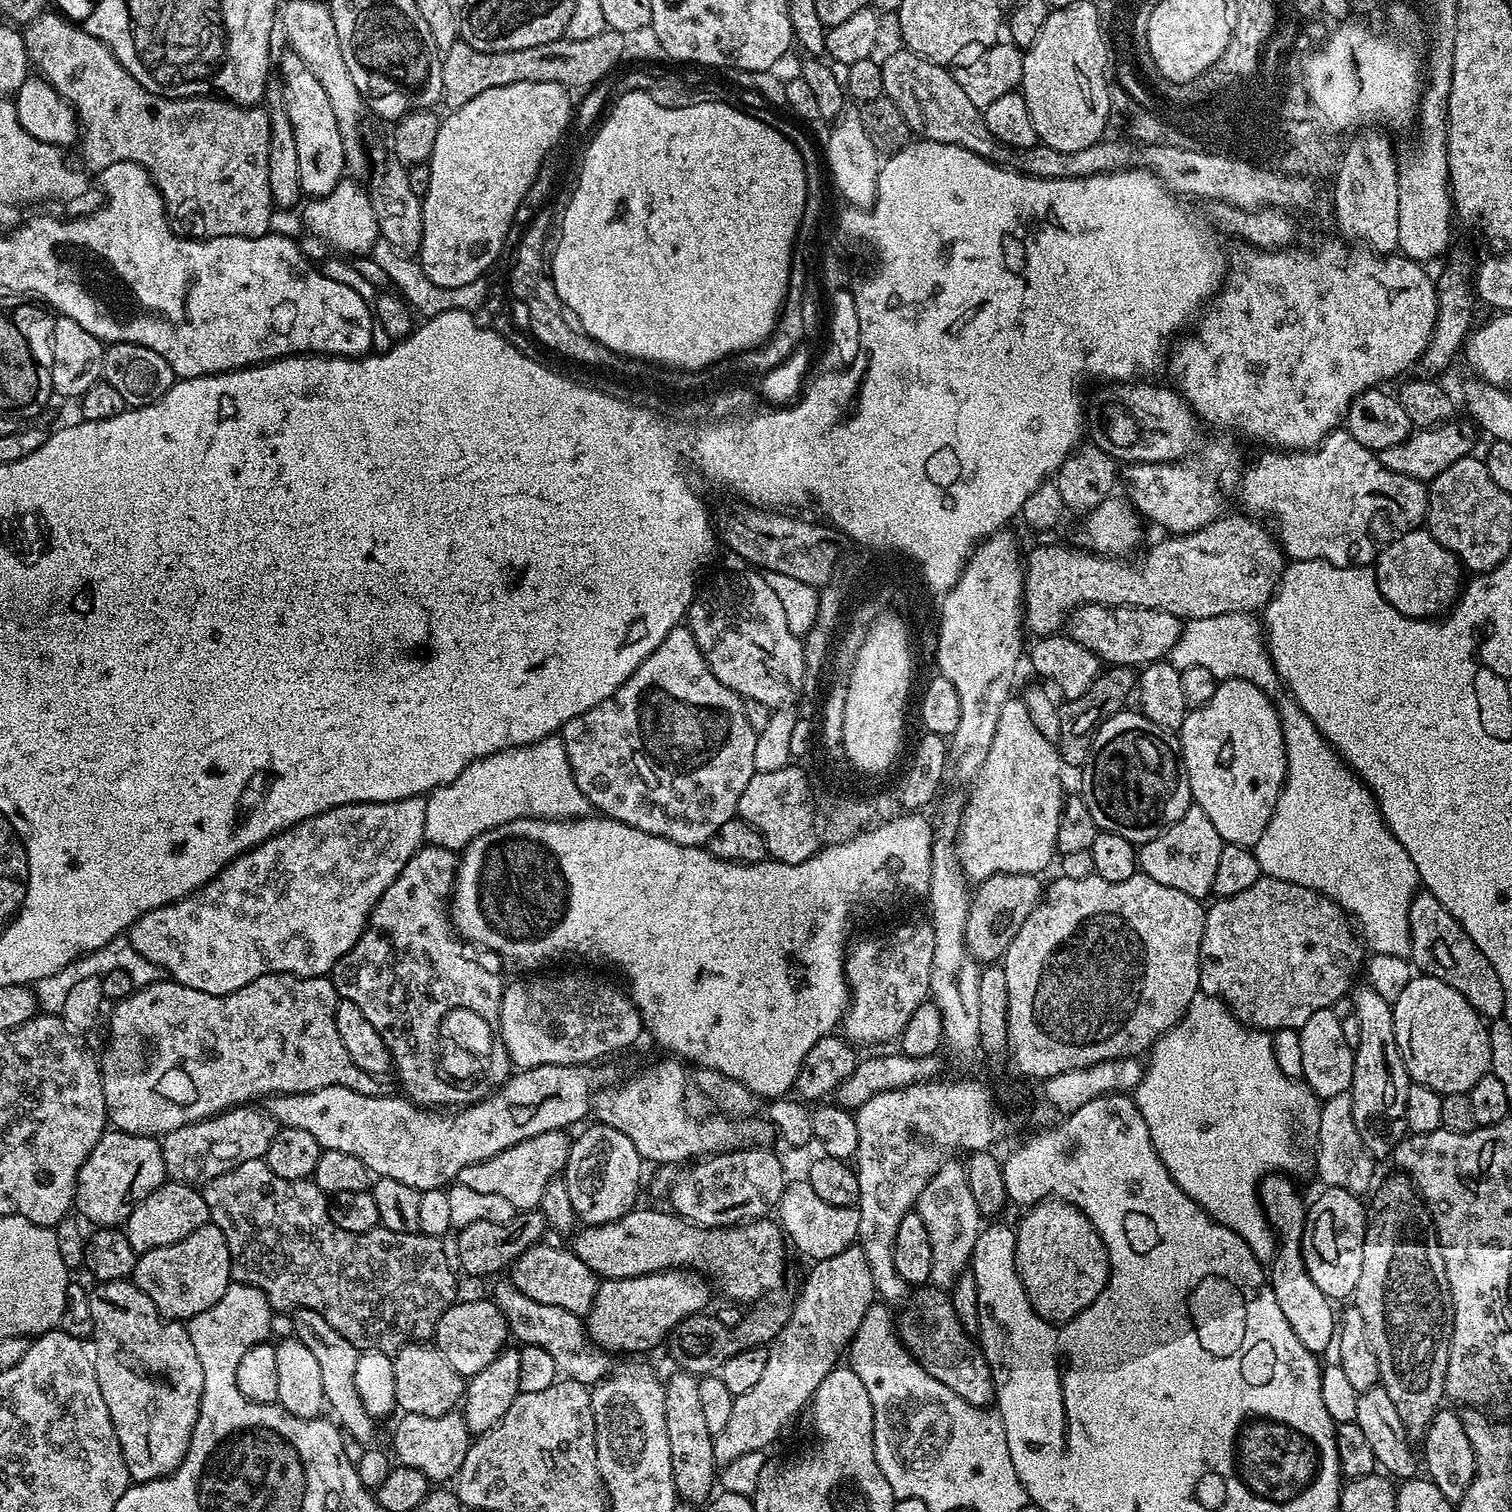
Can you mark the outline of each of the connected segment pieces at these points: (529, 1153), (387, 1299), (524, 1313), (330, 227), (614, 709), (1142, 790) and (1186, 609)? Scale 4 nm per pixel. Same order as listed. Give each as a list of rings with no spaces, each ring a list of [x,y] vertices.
[[[561,1130],[526,1138],[518,1142],[518,1146],[510,1146],[494,1154],[494,1158],[486,1158],[474,1166],[458,1170],[455,1183],[468,1186],[470,1190],[478,1190],[478,1194],[498,1194],[518,1210],[535,1209],[549,1182],[564,1171],[572,1149],[572,1140],[568,1135],[567,1131]]]
[[[264,1159],[251,1160],[250,1162],[242,1162],[226,1174],[218,1174],[218,1178],[209,1180],[207,1184],[203,1185],[202,1191],[211,1223],[216,1224],[218,1230],[222,1230],[222,1234],[226,1234],[226,1246],[230,1250],[230,1258],[232,1259],[233,1281],[238,1284],[254,1286],[267,1298],[268,1304],[277,1313],[284,1312],[287,1308],[289,1310],[309,1308],[318,1314],[322,1314],[322,1318],[326,1322],[330,1322],[330,1326],[334,1330],[338,1330],[338,1334],[342,1338],[346,1338],[346,1342],[353,1344],[360,1352],[378,1350],[392,1354],[397,1348],[404,1347],[405,1344],[431,1341],[435,1337],[436,1327],[444,1311],[451,1304],[457,1303],[456,1276],[452,1273],[451,1266],[448,1265],[448,1256],[444,1253],[445,1241],[443,1239],[425,1236],[420,1232],[395,1232],[379,1226],[362,1234],[350,1234],[346,1230],[334,1226],[334,1222],[328,1213],[328,1196],[321,1192],[316,1181],[311,1178],[306,1180],[278,1178],[278,1174],[274,1174],[274,1170],[270,1170],[270,1166]]]
[[[510,1282],[497,1286],[494,1303],[502,1310],[509,1333],[515,1339],[517,1336],[521,1345],[542,1346],[542,1350],[546,1350],[550,1353],[550,1358],[554,1358],[556,1371],[563,1379],[595,1386],[613,1371],[613,1357],[592,1343],[585,1321],[570,1314],[570,1310],[534,1302],[534,1298],[526,1298],[526,1294],[522,1294],[522,1290],[518,1290]]]
[[[345,178],[338,182],[338,186],[334,186],[334,190],[330,190],[330,194],[309,199],[308,205],[303,205],[304,224],[318,239],[325,240],[332,248],[337,248],[340,251],[337,253],[347,254],[349,257],[367,257],[380,239],[378,218],[374,218],[374,206],[367,191],[355,183],[359,184],[355,179]]]
[[[678,626],[674,630],[670,630],[666,639],[645,658],[642,666],[638,666],[638,670],[634,670],[634,674],[630,674],[630,678],[626,678],[626,682],[622,686],[618,686],[618,690],[613,696],[598,702],[598,706],[586,710],[586,714],[578,714],[578,718],[570,718],[570,722],[564,724],[558,735],[566,746],[566,758],[570,762],[570,770],[574,774],[574,782],[578,786],[578,790],[582,790],[589,805],[599,815],[607,816],[610,820],[617,820],[626,826],[634,826],[643,832],[649,832],[675,844],[691,848],[707,845],[714,830],[718,830],[718,826],[722,826],[722,822],[736,816],[738,798],[742,798],[742,790],[746,790],[746,782],[750,782],[750,778],[757,772],[754,766],[756,731],[752,729],[744,713],[744,700],[714,676],[695,644],[694,635],[686,626]]]
[[[1121,710],[1108,720],[1102,721],[1091,737],[1092,749],[1088,752],[1088,765],[1084,768],[1082,795],[1094,818],[1097,829],[1102,832],[1122,834],[1131,844],[1141,845],[1158,838],[1165,828],[1178,822],[1182,814],[1194,803],[1188,777],[1184,775],[1182,756],[1178,744],[1163,728],[1154,726],[1139,710]]]
[[[1224,514],[1196,532],[1169,535],[1164,538],[1168,540],[1158,541],[1141,560],[1098,556],[1079,547],[1067,548],[1064,544],[1038,545],[1029,556],[1027,554],[1023,565],[1023,623],[1027,631],[1031,635],[1033,632],[1033,637],[1036,638],[1059,633],[1065,627],[1069,615],[1082,604],[1104,604],[1115,609],[1153,608],[1159,612],[1174,614],[1182,622],[1214,618],[1227,612],[1252,614],[1264,609],[1271,602],[1272,595],[1280,585],[1280,578],[1284,575],[1284,549],[1267,523],[1247,514],[1239,515]]]

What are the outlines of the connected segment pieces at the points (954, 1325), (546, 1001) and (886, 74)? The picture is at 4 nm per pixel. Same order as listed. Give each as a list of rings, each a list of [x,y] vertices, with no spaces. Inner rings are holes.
[[[920,1286],[911,1293],[910,1299],[903,1305],[904,1313],[898,1316],[898,1335],[906,1351],[930,1374],[930,1378],[938,1378],[942,1386],[950,1386],[958,1398],[966,1398],[976,1408],[988,1408],[995,1401],[996,1387],[990,1366],[984,1357],[984,1349],[963,1328],[962,1322],[952,1305],[951,1295],[943,1288]]]
[[[536,974],[533,980],[516,980],[511,985],[510,983],[504,989],[504,997],[500,1000],[500,1033],[502,1034],[502,1042],[506,1046],[506,1050],[508,1051],[508,1057],[512,1059],[513,1065],[517,1069],[523,1070],[526,1068],[533,1068],[534,1066],[562,1066],[563,1064],[592,1064],[593,1062],[600,1062],[603,1056],[608,1056],[611,1052],[620,1052],[623,1048],[628,1048],[632,1043],[635,1042],[639,1036],[642,1036],[642,1025],[640,1022],[640,1011],[636,1009],[636,1005],[632,1003],[631,999],[626,995],[625,989],[623,987],[615,988],[612,984],[603,984],[600,980],[587,980],[584,976],[540,976],[544,974]]]
[[[902,46],[881,59],[881,70],[884,95],[902,112],[917,137],[939,144],[960,145],[992,163],[997,161],[996,155],[1002,151],[1000,141],[990,134],[982,110],[970,101],[945,65],[932,63]]]

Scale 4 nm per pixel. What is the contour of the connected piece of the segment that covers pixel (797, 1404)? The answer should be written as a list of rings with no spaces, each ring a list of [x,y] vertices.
[[[860,1246],[842,1250],[829,1260],[817,1260],[800,1288],[800,1297],[791,1305],[792,1313],[771,1344],[760,1381],[746,1394],[735,1397],[730,1419],[722,1434],[714,1437],[714,1458],[725,1466],[751,1452],[764,1452],[780,1436],[780,1431],[811,1401],[822,1378],[841,1363],[851,1345],[866,1310],[877,1299],[873,1275],[866,1254]]]

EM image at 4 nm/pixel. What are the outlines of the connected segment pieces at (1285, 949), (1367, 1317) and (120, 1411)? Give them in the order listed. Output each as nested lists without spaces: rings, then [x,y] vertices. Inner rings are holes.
[[[1261,875],[1260,880],[1242,890],[1242,894],[1225,896],[1215,902],[1217,904],[1209,903],[1204,913],[1200,992],[1224,1001],[1241,1024],[1261,1030],[1299,1030],[1320,1008],[1338,1005],[1357,983],[1356,971],[1360,963],[1365,963],[1366,948],[1349,914],[1330,897],[1294,882]]]
[[[1395,1175],[1386,1177],[1384,1181],[1381,1179],[1371,1197],[1372,1208],[1370,1204],[1368,1228],[1364,1231],[1362,1242],[1362,1271],[1354,1293],[1354,1306],[1358,1314],[1362,1314],[1366,1338],[1370,1338],[1374,1358],[1378,1358],[1379,1387],[1390,1394],[1390,1402],[1394,1402],[1394,1410],[1398,1410],[1398,1418],[1402,1418],[1409,1433],[1423,1434],[1434,1414],[1441,1411],[1443,1404],[1440,1403],[1446,1400],[1444,1383],[1452,1341],[1452,1295],[1440,1239],[1436,1237],[1428,1206],[1410,1177]]]
[[[131,1279],[126,1280],[105,1280],[95,1285],[96,1289],[88,1292],[88,1309],[92,1315],[91,1339],[96,1340],[96,1352],[94,1348],[94,1363],[96,1366],[96,1377],[98,1386],[102,1390],[102,1398],[106,1401],[106,1410],[110,1410],[110,1422],[114,1422],[116,1437],[122,1450],[122,1458],[126,1462],[126,1470],[129,1477],[137,1484],[145,1484],[151,1480],[161,1480],[169,1476],[173,1470],[186,1458],[186,1450],[190,1446],[190,1438],[194,1430],[194,1422],[198,1418],[200,1399],[202,1398],[202,1362],[198,1362],[198,1354],[194,1351],[194,1342],[190,1342],[190,1334],[187,1327],[179,1320],[170,1320],[160,1315],[160,1311],[150,1302],[142,1290],[132,1283]]]

